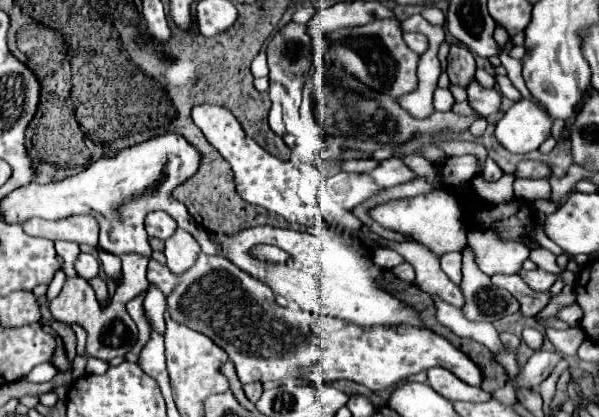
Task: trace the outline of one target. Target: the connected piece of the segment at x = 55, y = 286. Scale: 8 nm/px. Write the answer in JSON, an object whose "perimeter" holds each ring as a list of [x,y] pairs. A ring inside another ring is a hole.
{"perimeter":[[[60,269],[54,276],[53,280],[48,286],[47,290],[47,298],[49,301],[51,301],[53,298],[55,298],[59,292],[61,291],[63,284],[66,280],[66,276],[64,272]]]}

